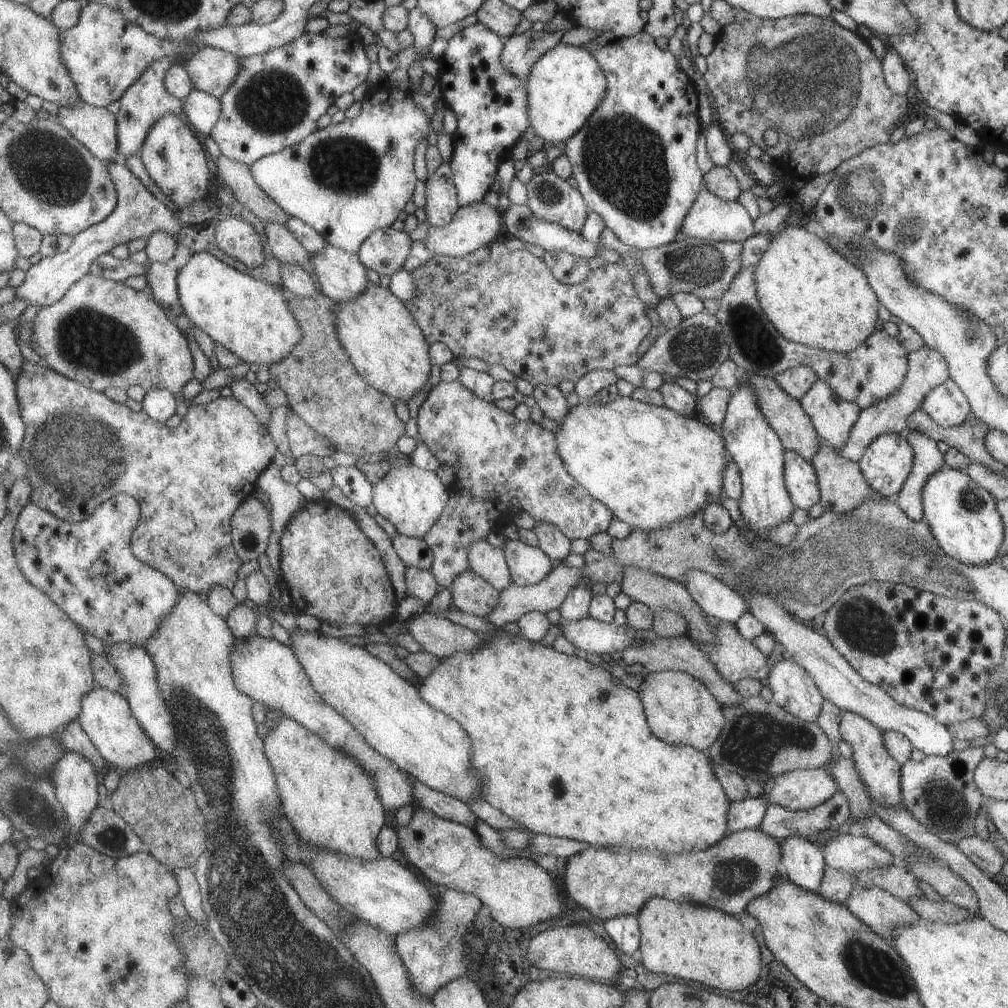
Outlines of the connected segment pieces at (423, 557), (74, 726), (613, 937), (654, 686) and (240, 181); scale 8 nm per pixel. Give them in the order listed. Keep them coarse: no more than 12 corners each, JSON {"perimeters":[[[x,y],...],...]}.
{"perimeters":[[[397,532],[392,540],[407,567],[432,569],[424,539]],[[79,720],[64,728],[61,740],[97,772],[109,766]],[[635,915],[603,921],[618,952],[638,950],[640,931]],[[648,673],[637,692],[658,740],[707,753],[722,707],[688,673]],[[224,155],[213,164],[224,184],[263,224],[292,217],[255,181],[247,164]]]}

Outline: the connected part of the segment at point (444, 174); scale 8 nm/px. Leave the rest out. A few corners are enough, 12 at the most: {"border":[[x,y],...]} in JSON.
{"border":[[449,162],[425,183],[427,220],[451,225],[461,208]]}

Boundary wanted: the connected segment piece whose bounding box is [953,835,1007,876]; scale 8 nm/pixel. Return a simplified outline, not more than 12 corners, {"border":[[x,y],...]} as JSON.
{"border":[[979,836],[954,846],[988,876],[1001,871],[1005,856]]}

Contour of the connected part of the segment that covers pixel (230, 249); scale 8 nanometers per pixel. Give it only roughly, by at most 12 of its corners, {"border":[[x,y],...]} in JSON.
{"border":[[241,216],[223,218],[219,249],[248,266],[267,261],[261,234]]}

